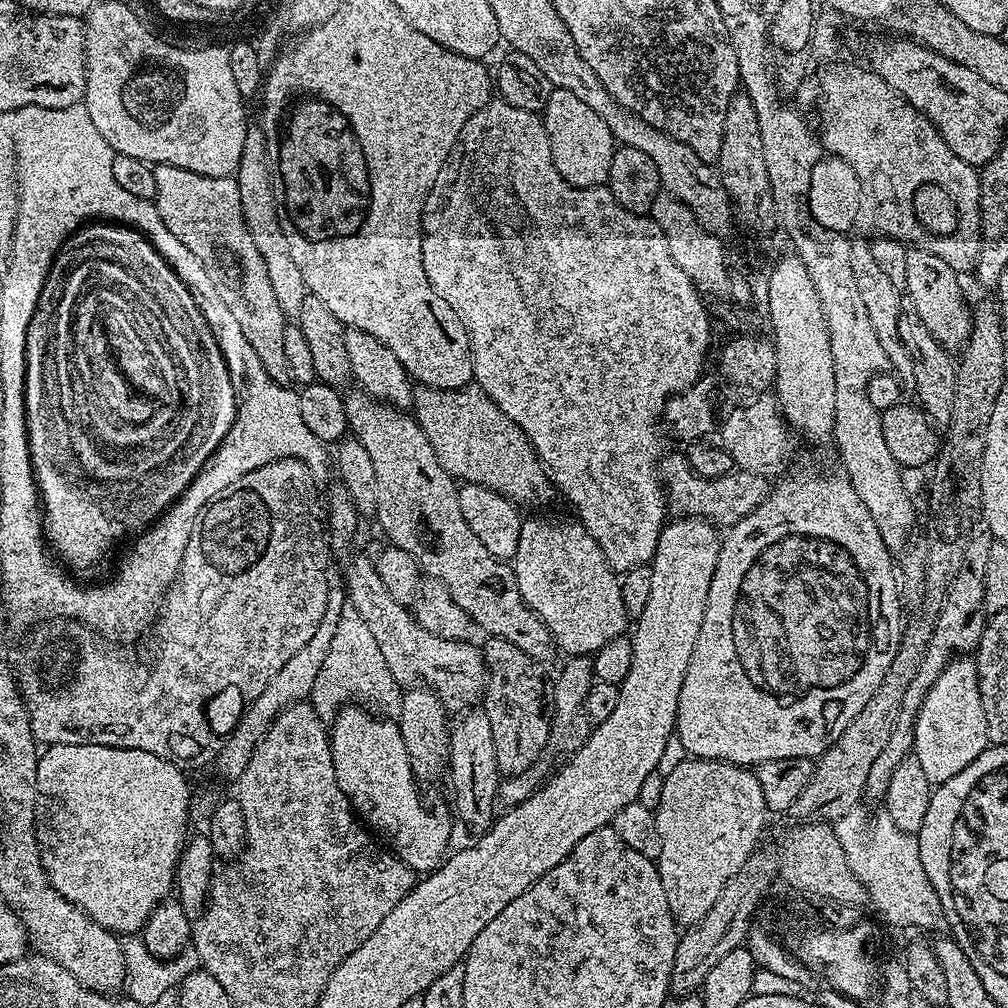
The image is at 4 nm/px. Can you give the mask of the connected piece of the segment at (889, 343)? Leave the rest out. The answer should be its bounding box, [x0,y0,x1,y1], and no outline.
[850,239,916,393]

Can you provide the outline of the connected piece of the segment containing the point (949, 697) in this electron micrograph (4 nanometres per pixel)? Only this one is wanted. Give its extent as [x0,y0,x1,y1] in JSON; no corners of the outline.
[914,658,989,786]

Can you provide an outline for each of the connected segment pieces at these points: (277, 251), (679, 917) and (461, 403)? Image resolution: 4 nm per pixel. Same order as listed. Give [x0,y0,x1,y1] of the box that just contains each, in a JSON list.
[[234,126,310,317],[655,758,770,926],[411,386,554,504]]

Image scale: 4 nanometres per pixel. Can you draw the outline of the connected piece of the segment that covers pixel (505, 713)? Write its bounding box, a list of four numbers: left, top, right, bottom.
[482,636,548,776]

